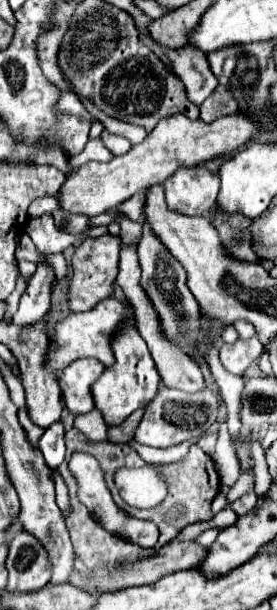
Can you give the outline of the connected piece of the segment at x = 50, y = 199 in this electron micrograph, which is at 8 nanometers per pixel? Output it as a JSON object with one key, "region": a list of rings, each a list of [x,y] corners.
{"region":[[[44,196],[35,199],[28,208],[28,216],[30,218],[40,217],[44,213],[50,213],[58,209],[59,203],[56,196]]]}

